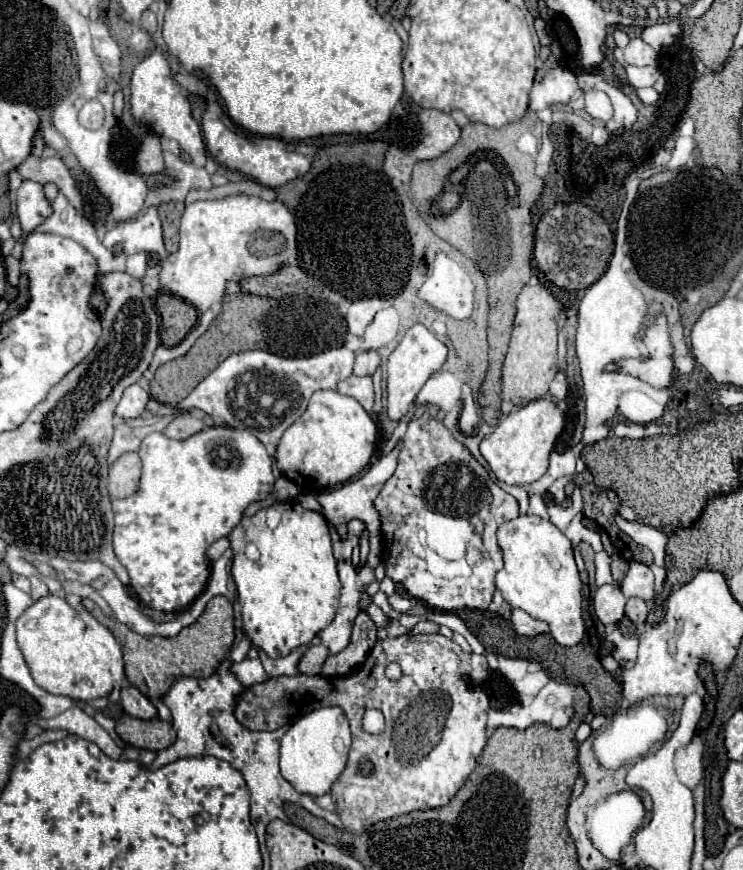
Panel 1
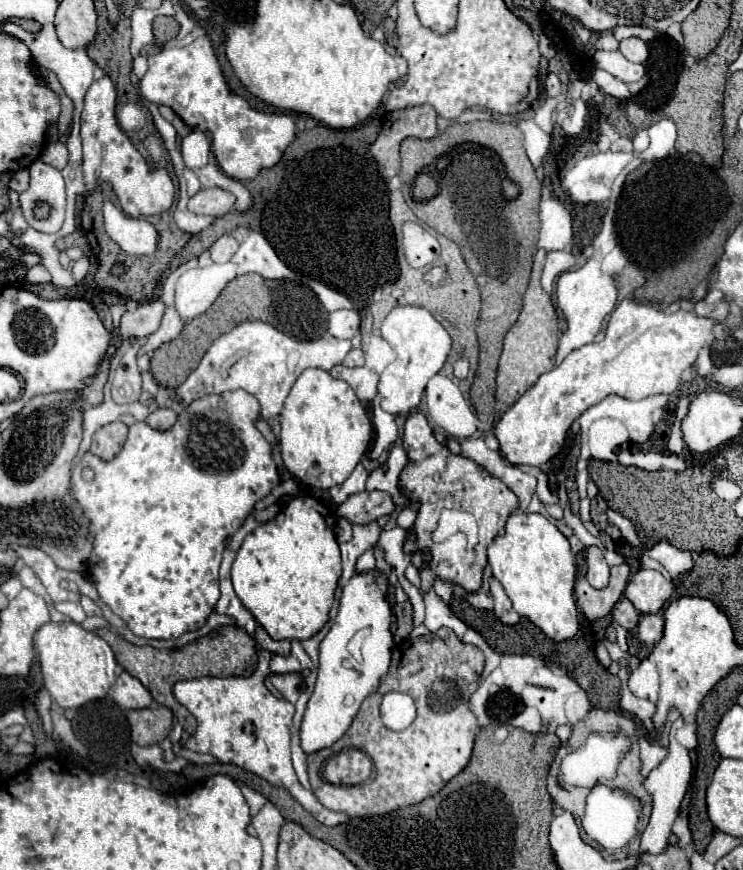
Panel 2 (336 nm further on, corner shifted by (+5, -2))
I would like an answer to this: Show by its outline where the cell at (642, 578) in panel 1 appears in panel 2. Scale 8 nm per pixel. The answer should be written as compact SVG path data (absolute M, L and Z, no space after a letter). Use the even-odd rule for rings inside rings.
M639 570L635 576L629 578L625 598L629 598L641 614L655 614L670 600L673 592L672 581L665 580L661 572Z

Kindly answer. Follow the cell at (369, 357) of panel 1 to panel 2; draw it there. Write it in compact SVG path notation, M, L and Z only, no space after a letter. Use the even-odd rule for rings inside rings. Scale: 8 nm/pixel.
M353 348L347 358L343 360L343 366L349 366L349 368L355 368L355 366L363 366L365 364L365 354L361 348Z

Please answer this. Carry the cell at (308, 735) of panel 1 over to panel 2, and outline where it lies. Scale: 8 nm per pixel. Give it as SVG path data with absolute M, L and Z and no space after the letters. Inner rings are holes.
M379 568L353 574L345 584L337 618L319 646L317 684L301 722L301 748L305 754L313 754L335 744L335 740L347 732L361 702L377 690L379 680L387 674L393 646L393 634L389 630L393 612L387 600L387 590L389 580ZM353 638L355 650L351 648Z

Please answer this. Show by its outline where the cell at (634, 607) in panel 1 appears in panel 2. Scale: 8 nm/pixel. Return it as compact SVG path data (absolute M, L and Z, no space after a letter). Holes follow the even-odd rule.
M621 598L621 600L615 604L611 616L613 616L613 620L615 620L617 624L621 624L623 628L633 630L633 628L637 626L641 614L635 610L635 606L633 606L627 598Z

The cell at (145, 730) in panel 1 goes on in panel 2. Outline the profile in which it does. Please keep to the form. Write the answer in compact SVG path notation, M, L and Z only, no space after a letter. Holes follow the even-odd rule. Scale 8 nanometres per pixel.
M155 704L143 710L129 710L127 720L131 726L131 740L139 746L159 744L167 738L173 726L173 714L169 708Z

